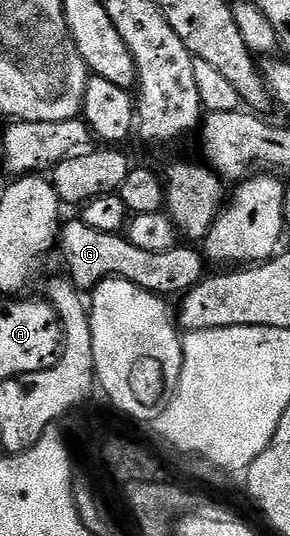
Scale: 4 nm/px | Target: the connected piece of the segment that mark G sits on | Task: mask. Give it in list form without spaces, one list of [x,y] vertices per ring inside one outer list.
[[[75,220],[60,229],[57,250],[58,253],[63,253],[66,277],[70,278],[80,292],[94,291],[106,278],[120,278],[137,284],[151,294],[182,296],[199,285],[205,277],[205,259],[202,253],[183,245],[187,244],[176,244],[172,250],[165,252],[145,252],[145,248],[134,247],[122,233],[97,232],[82,220]]]

